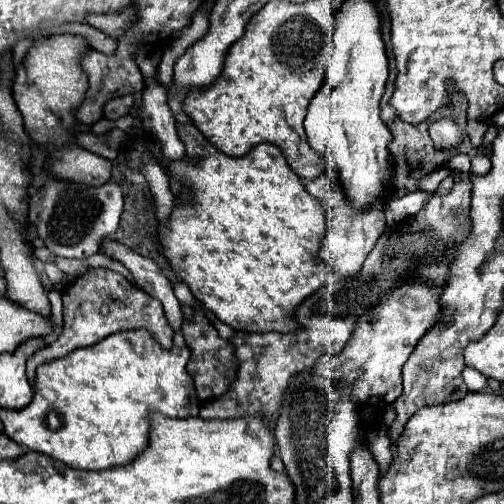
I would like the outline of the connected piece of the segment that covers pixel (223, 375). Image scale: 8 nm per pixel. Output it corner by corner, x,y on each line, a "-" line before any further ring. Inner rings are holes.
196,311
194,321
184,321
182,325
182,333
186,339
186,345
190,347
190,361
188,361
188,373
194,379
198,397
202,401
206,399
214,399
220,397
228,391
230,383
236,377
236,369
238,369
238,361
234,357
234,345
230,341
224,341
218,331
214,329
214,325
200,313

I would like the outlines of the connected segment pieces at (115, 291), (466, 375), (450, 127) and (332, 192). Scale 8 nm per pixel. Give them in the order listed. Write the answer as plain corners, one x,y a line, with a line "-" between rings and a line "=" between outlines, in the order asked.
90,269
84,275
76,277
72,283
68,283
64,287
64,315
66,315
64,333
54,343
40,349
38,353
34,353
28,359
26,373
28,373
30,385
34,385
34,371
38,365
60,359
78,347
94,345
100,339
104,339
116,331
122,331
122,329
140,329
142,327
142,329
150,331
152,339
158,341
162,349
172,347
174,331
170,331
170,325
164,317
162,303
158,299
146,295
142,289
134,287
126,277
122,277
120,273
114,273
112,269
=
466,367
462,371
462,379
466,381
466,387
468,391
482,391
486,387
486,377
480,375
480,371
472,369
472,367
=
440,119
430,125
430,137
434,139
434,145
438,149
446,149
452,145
458,145
462,141
462,133
458,131
458,125
452,119
=
334,175
330,177
318,177
310,183
306,183
306,189
316,197
316,199
324,199
328,201
330,209
332,209
332,221
330,221
330,231
324,239
324,247
320,251
320,257
328,263
330,271
334,275
338,275
340,279
346,279
350,275
356,275
362,269
362,263
366,259
366,255
374,249
374,243
384,235
386,231
386,219
382,213
382,207
370,207
366,211
358,211
354,209
350,203
346,203
346,197
342,193
342,189
334,187

